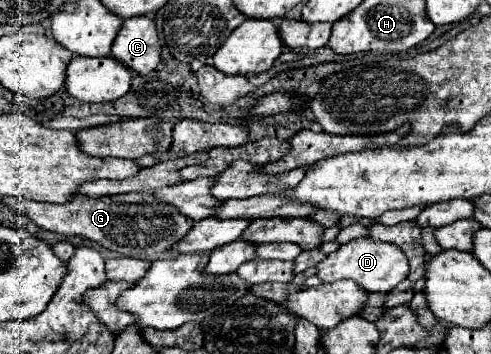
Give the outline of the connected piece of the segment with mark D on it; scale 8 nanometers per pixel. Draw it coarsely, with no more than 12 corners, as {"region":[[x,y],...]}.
{"region":[[356,238],[318,266],[322,282],[350,278],[390,292],[408,260],[388,242]]}

